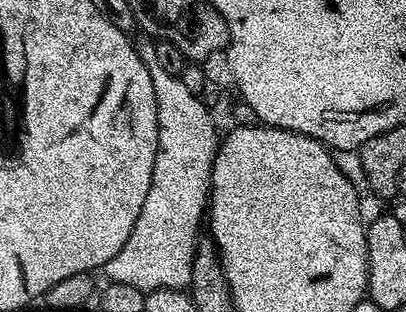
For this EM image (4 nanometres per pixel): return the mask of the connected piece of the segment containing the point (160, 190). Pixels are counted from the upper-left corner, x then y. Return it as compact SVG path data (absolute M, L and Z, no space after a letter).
M156 108L156 113L158 150L142 214L122 250L102 269L111 283L134 286L146 294L160 288L184 290L191 285L192 259L210 199L212 158L218 147L218 129L209 122L205 108Z

